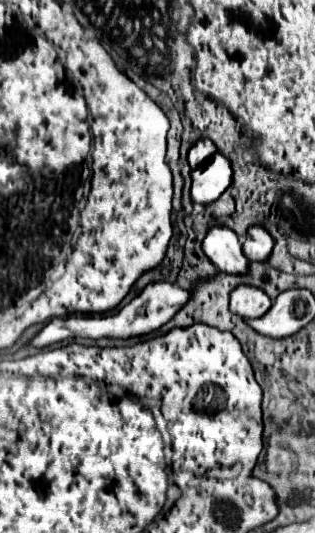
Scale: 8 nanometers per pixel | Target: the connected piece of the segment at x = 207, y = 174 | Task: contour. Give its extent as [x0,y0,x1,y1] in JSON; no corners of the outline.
[191,152,233,204]

